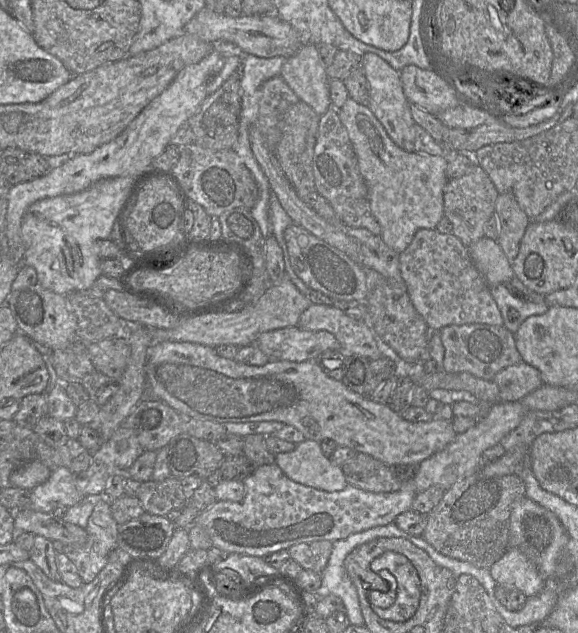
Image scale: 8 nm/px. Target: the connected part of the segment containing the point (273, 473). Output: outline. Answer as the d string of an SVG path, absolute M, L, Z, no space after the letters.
M275 463L256 467L253 473L243 480L243 484L244 497L240 501L216 500L197 515L193 524L198 524L206 531L212 547L227 554L238 553L262 558L279 550L287 550L296 544L320 540L333 542L354 533L393 523L399 514L410 510L417 494L412 479L402 483L398 490L389 493L368 492L349 484L341 491L326 492L292 481Z

